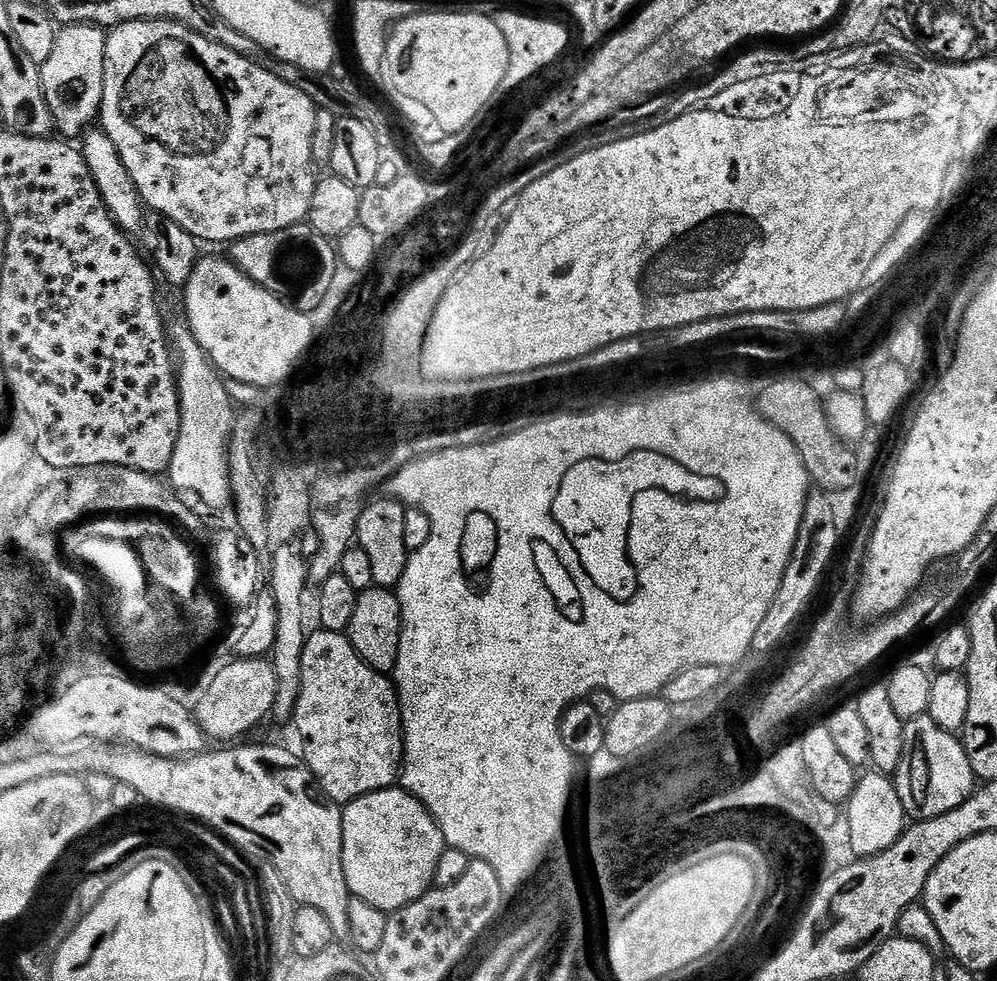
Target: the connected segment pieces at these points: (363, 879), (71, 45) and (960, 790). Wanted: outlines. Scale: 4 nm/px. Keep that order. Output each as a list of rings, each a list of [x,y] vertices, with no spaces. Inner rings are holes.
[[[393,786],[391,788],[383,788],[377,792],[371,792],[365,796],[359,796],[357,800],[351,800],[343,809],[340,821],[342,822],[342,870],[344,877],[348,883],[349,893],[355,899],[366,902],[370,906],[374,906],[384,913],[397,912],[402,906],[406,906],[410,902],[414,902],[418,898],[422,898],[422,894],[427,892],[429,888],[433,887],[432,878],[434,876],[434,866],[438,866],[438,858],[443,854],[446,841],[444,835],[440,833],[440,826],[434,822],[434,818],[426,809],[423,803],[417,800],[413,793],[405,790],[400,786]]]
[[[94,24],[65,25],[57,31],[54,49],[40,67],[42,94],[61,137],[79,137],[97,119],[104,89],[106,40],[107,33]]]
[[[922,715],[907,721],[904,726],[902,762],[894,773],[894,783],[902,806],[913,821],[938,818],[962,806],[978,787],[978,778],[972,773],[970,758],[959,735],[942,730],[938,722]]]

